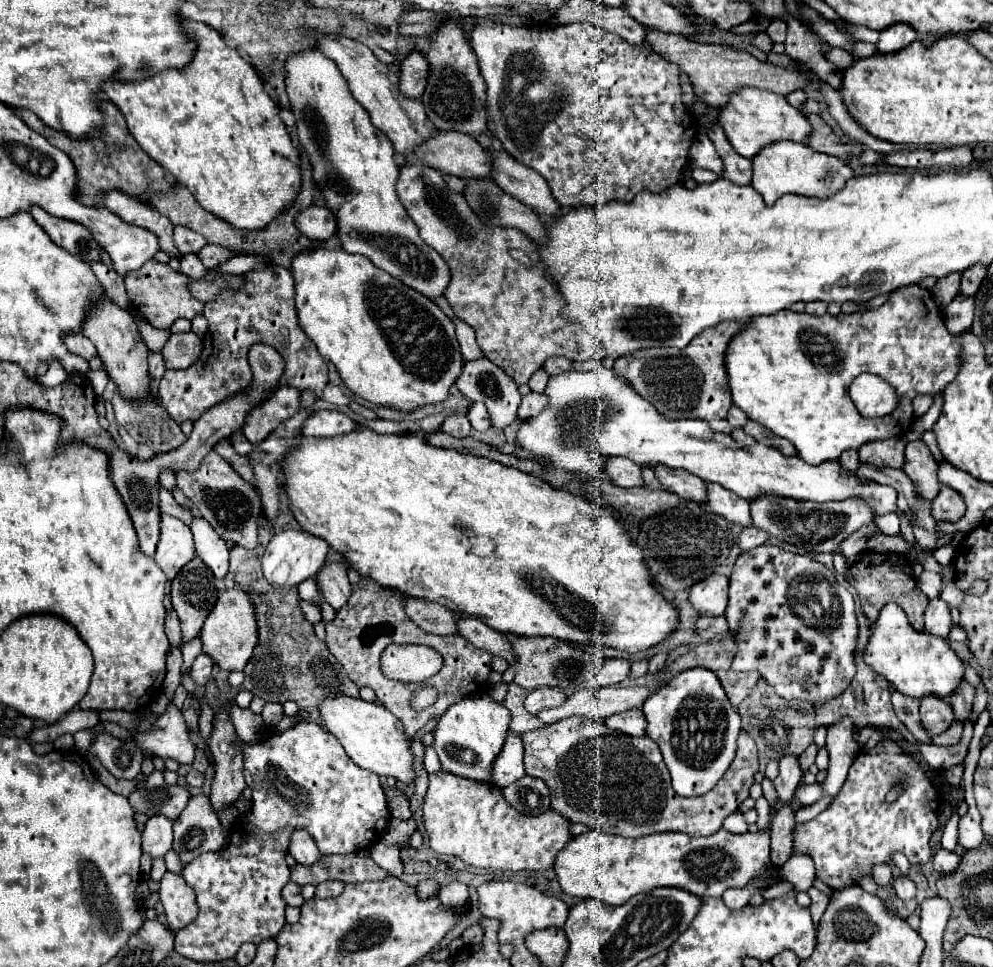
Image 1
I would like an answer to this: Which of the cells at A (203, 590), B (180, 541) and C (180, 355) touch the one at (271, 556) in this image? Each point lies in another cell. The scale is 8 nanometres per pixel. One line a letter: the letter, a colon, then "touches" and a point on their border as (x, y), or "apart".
A: apart
B: apart
C: apart

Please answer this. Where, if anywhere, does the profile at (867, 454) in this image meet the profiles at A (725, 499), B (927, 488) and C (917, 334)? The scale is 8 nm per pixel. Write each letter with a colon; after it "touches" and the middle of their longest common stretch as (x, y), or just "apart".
A: apart
B: touches (904, 455)
C: touches (880, 439)

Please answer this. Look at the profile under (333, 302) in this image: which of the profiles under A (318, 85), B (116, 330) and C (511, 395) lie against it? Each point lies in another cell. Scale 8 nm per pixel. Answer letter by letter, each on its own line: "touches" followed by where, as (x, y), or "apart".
A: touches (388, 273)
B: apart
C: touches (460, 374)

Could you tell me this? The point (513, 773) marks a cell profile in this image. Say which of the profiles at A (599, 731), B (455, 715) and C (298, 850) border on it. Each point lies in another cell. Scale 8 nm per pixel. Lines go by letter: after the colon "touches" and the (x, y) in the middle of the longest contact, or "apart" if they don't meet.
A: touches (523, 754)
B: touches (498, 755)
C: apart

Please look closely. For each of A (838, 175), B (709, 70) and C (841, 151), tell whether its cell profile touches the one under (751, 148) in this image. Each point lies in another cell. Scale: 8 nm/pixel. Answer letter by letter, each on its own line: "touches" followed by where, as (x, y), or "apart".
A: touches (778, 141)
B: touches (753, 87)
C: touches (811, 127)

